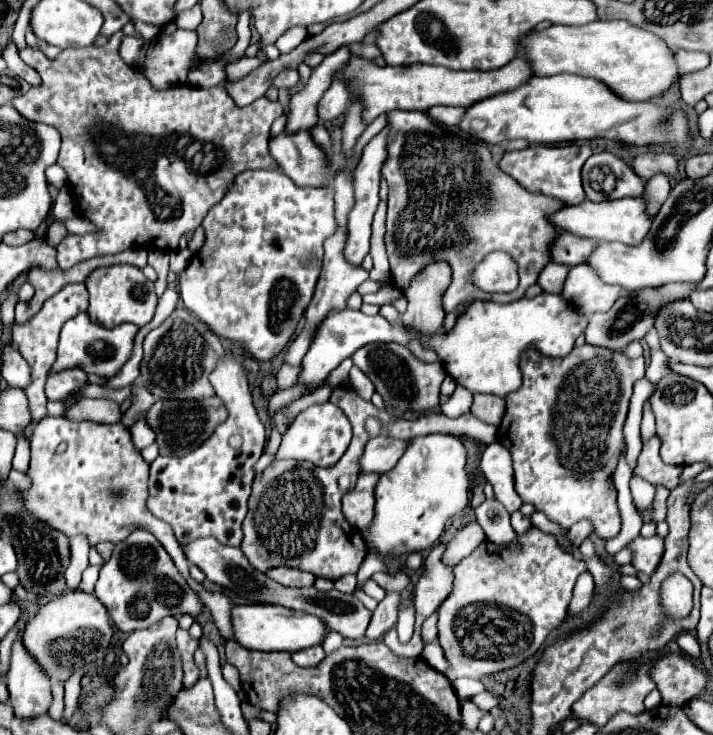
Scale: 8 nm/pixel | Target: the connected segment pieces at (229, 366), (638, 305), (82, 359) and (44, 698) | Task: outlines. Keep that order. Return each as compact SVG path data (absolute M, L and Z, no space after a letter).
M230 353L210 375L216 395L228 409L228 419L220 423L214 435L196 451L184 457L158 457L150 465L148 509L154 517L170 523L184 549L186 543L202 537L214 537L222 545L240 547L242 521L248 511L248 497L256 477L254 465L264 451L264 425L252 405L246 371Z
M664 285L660 289L642 289L638 291L624 291L618 301L610 307L606 313L594 313L588 321L588 327L584 331L586 343L608 347L614 351L624 351L630 341L638 341L646 335L648 329L652 329L652 321L656 315L658 305L666 303L666 299L678 299L678 295L688 297L688 285Z
M80 313L72 317L70 321L64 323L60 331L60 341L58 341L58 359L52 365L52 371L68 369L68 367L78 367L86 371L88 375L104 375L112 377L120 371L120 367L126 363L126 359L132 353L132 343L138 327L134 323L122 323L114 329L106 329L100 325L94 325L88 319L88 313Z
M36 611L22 613L22 627L20 627L20 637L12 645L12 655L10 655L10 671L8 671L8 691L10 691L10 701L14 705L14 713L18 717L34 717L42 715L48 711L52 703L50 695L50 677L46 671L42 671L42 665L32 659L30 651L26 651L22 643L22 633L30 617L34 617Z

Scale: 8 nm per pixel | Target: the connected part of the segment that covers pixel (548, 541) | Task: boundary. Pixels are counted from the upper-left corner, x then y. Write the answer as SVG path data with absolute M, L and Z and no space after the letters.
M536 527L526 535L520 535L520 543L522 551L512 555L510 551L498 547L492 551L492 543L484 541L470 557L454 567L454 589L438 609L438 639L448 661L446 677L450 681L460 677L480 679L484 675L492 675L526 661L542 647L548 633L564 619L574 583L586 565L574 559L568 551L562 551L552 535L542 533Z

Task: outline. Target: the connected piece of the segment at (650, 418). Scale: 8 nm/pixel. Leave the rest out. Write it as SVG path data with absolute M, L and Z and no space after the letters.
M644 405L644 419L642 419L642 443L646 443L650 437L654 437L654 415L650 405Z

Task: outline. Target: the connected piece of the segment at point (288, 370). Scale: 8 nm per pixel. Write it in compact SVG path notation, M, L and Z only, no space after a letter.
M282 363L280 371L278 371L278 375L276 375L276 381L278 381L278 391L292 387L292 385L296 383L298 373L300 373L300 367L290 367L290 365L284 365L284 363Z

